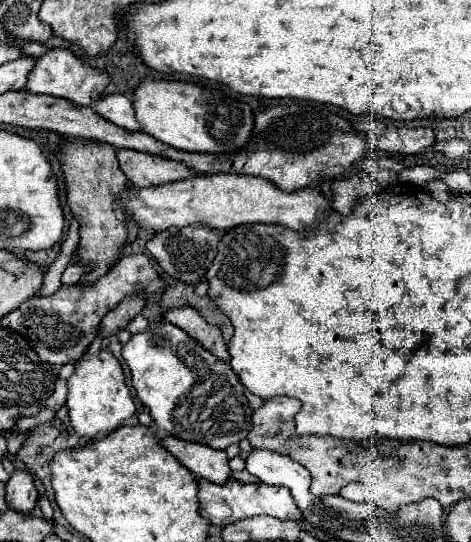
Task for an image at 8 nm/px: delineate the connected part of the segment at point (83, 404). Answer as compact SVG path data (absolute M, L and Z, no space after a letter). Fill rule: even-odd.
M101 350L101 354L83 354L77 364L75 372L67 380L67 408L69 408L69 418L77 434L87 436L87 438L99 438L115 428L127 418L133 416L135 404L131 400L129 388L125 386L125 376L121 370L119 360L109 352Z

